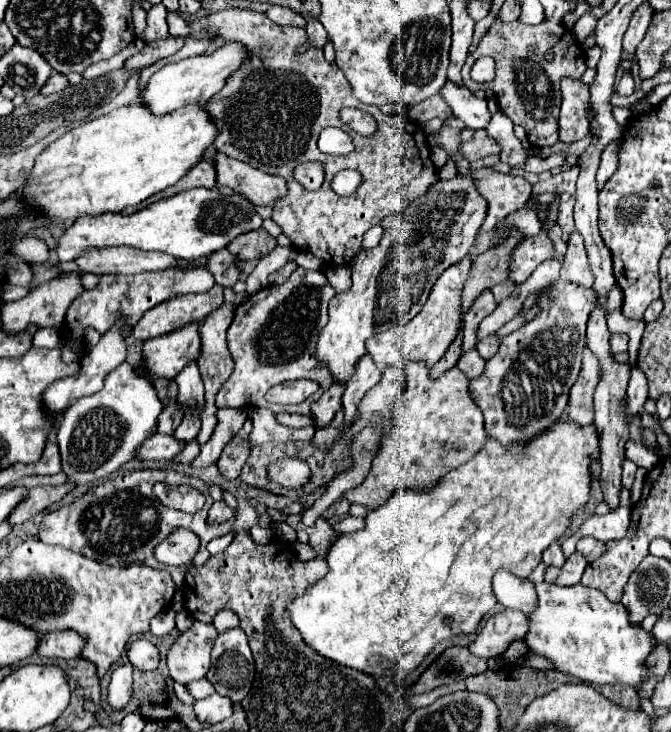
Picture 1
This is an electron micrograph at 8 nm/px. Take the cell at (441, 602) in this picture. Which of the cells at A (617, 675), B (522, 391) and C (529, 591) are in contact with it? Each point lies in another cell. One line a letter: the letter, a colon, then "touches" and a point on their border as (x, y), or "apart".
A: touches (534, 568)
B: touches (526, 439)
C: touches (495, 572)

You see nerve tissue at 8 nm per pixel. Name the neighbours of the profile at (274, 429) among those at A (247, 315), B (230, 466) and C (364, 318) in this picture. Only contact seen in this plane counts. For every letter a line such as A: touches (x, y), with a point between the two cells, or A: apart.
A: touches (264, 407)
B: touches (251, 432)
C: apart

